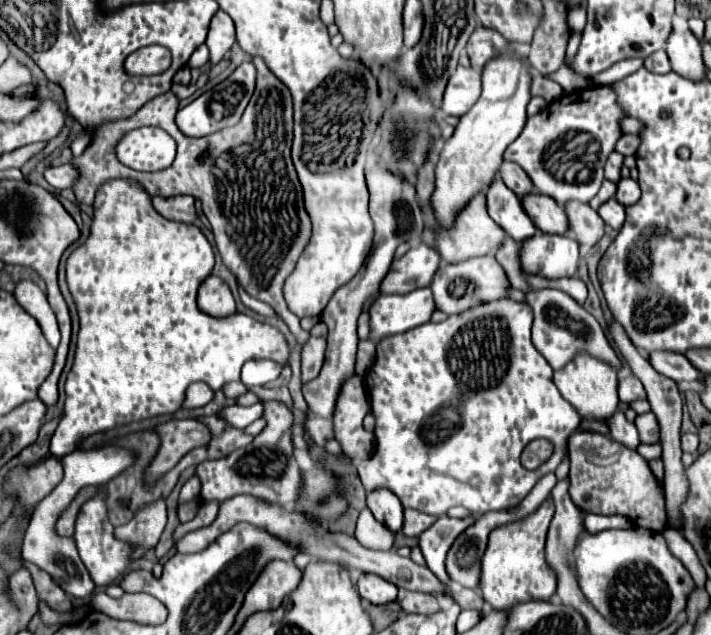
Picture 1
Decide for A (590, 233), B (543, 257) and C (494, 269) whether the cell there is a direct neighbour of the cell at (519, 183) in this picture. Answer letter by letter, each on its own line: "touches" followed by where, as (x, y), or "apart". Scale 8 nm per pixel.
A: apart
B: apart
C: apart

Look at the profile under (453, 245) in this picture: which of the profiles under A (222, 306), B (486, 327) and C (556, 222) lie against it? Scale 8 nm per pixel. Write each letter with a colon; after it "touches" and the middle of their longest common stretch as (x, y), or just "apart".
A: apart
B: apart
C: apart

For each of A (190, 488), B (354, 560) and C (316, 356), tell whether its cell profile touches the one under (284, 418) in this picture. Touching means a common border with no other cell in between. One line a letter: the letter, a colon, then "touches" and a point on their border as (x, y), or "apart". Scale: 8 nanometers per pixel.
A: touches (200, 484)
B: touches (257, 497)
C: apart

